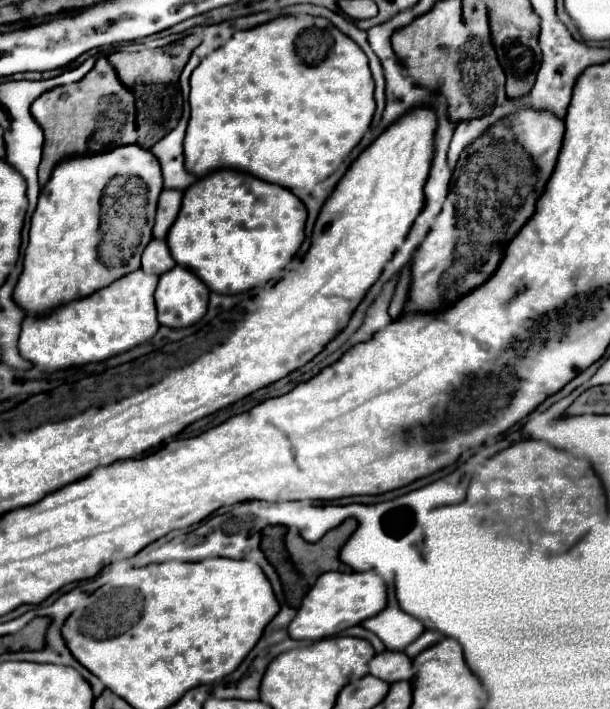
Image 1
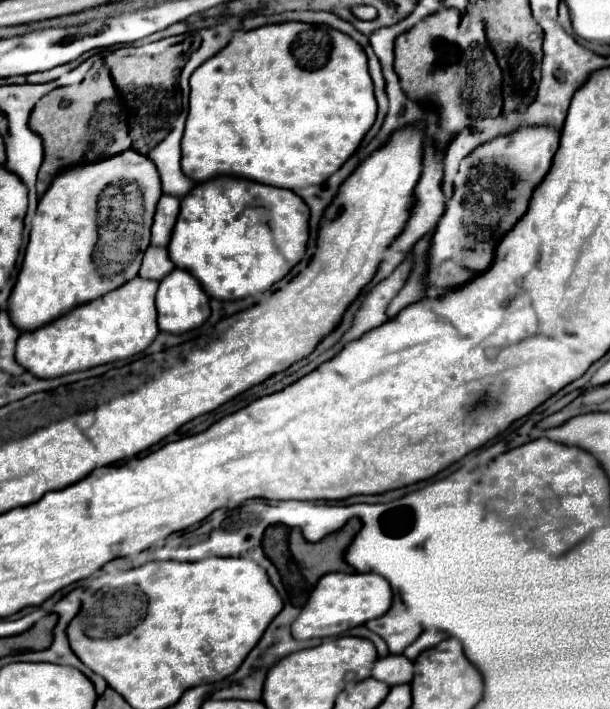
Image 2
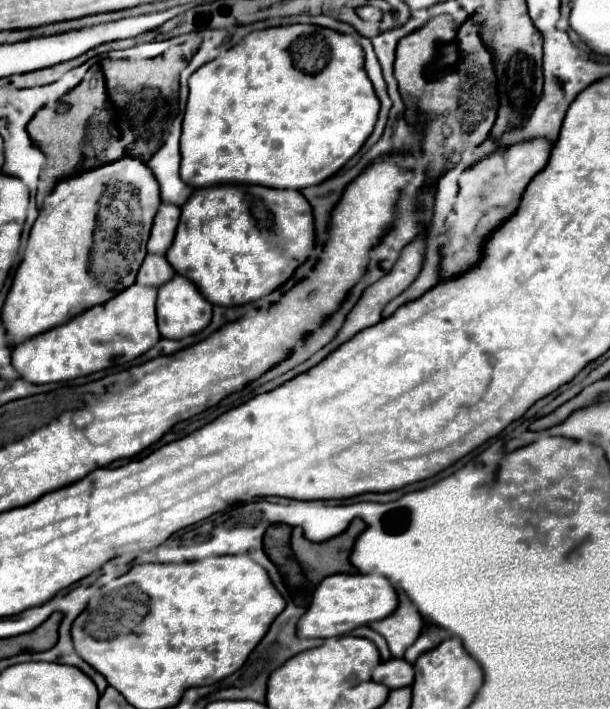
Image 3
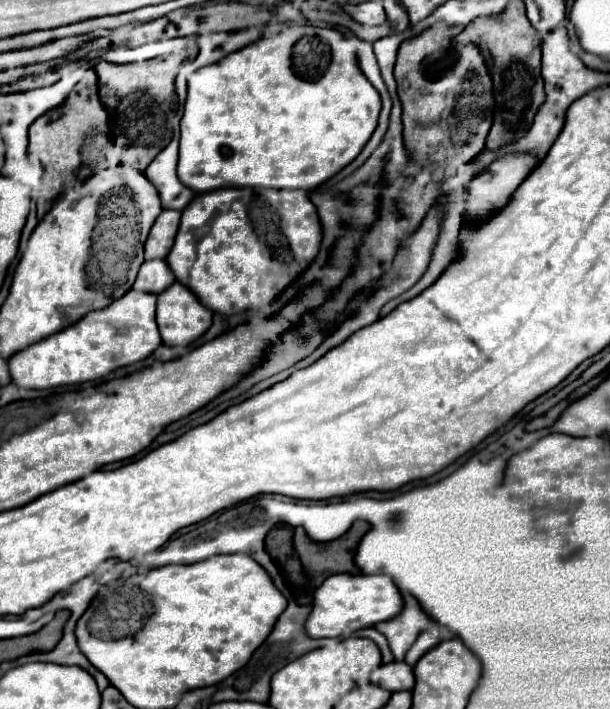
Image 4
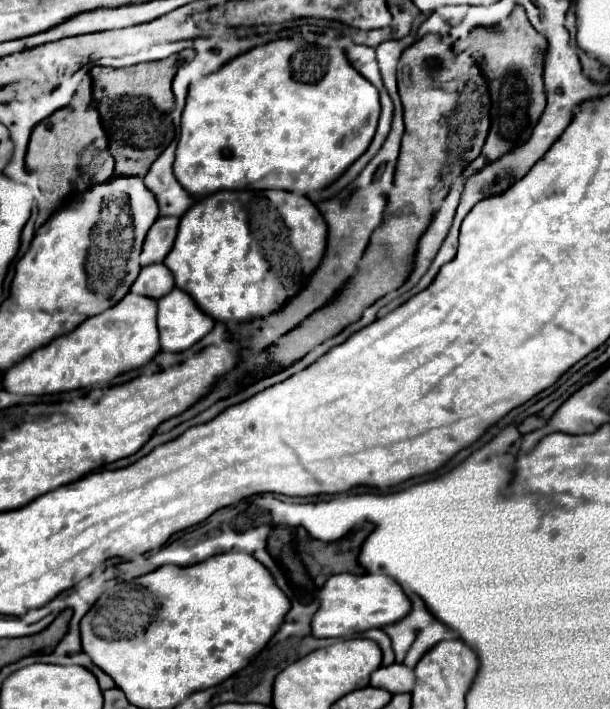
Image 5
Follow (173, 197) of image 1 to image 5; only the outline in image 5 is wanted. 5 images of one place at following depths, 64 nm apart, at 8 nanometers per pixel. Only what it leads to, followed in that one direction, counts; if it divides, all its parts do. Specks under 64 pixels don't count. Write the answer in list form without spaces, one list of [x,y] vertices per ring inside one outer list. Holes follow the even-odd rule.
[[[158,218],[148,236],[144,240],[144,250],[140,256],[140,264],[148,266],[154,262],[162,262],[174,246],[180,218]]]

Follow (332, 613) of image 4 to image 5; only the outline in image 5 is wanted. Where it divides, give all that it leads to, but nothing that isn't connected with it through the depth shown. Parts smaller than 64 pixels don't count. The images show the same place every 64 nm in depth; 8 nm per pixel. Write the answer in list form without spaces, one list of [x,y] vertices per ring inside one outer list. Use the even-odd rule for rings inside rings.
[[[334,574],[320,588],[320,608],[312,616],[312,636],[314,638],[352,638],[358,632],[380,628],[402,620],[410,612],[410,602],[396,580],[386,574]]]

